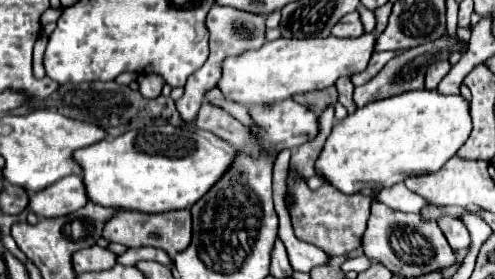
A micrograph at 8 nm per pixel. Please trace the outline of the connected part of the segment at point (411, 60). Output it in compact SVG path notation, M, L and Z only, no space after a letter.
M446 35L446 39L442 39L442 41L424 43L422 47L414 47L414 49L408 49L404 53L398 53L392 61L388 61L384 65L384 69L374 79L370 79L366 85L354 89L354 105L364 107L366 103L372 103L372 101L388 99L388 97L394 97L394 95L400 95L400 93L406 93L406 91L412 91L412 89L422 89L424 87L424 73L426 73L428 65L432 61L448 59L450 51L458 51L458 45L456 45L456 41L452 41Z

